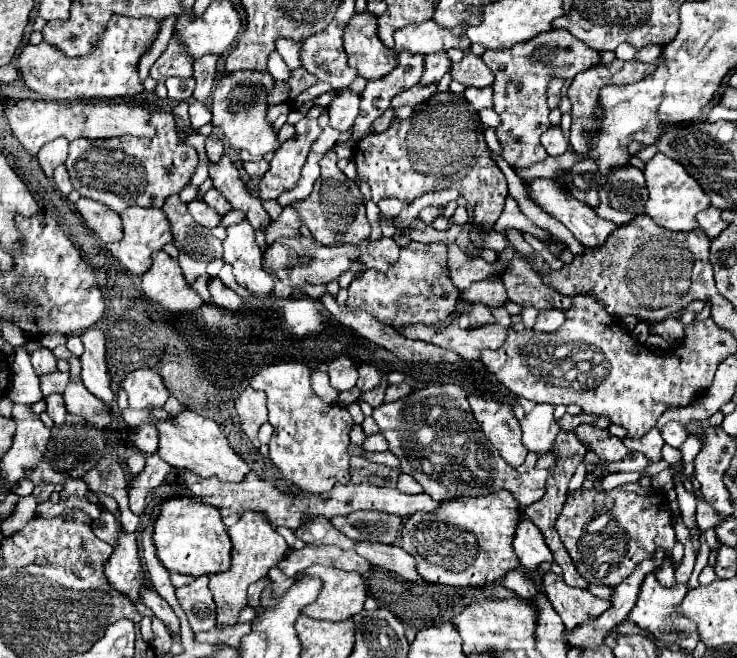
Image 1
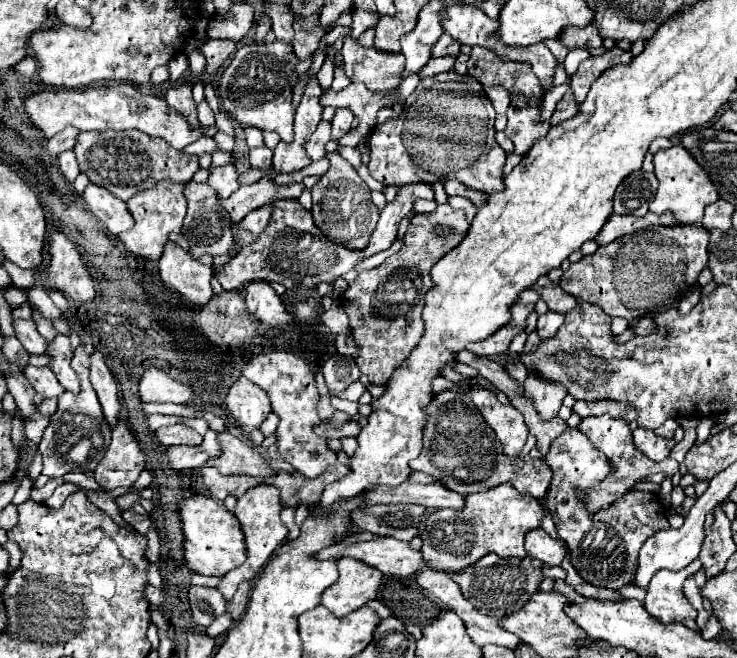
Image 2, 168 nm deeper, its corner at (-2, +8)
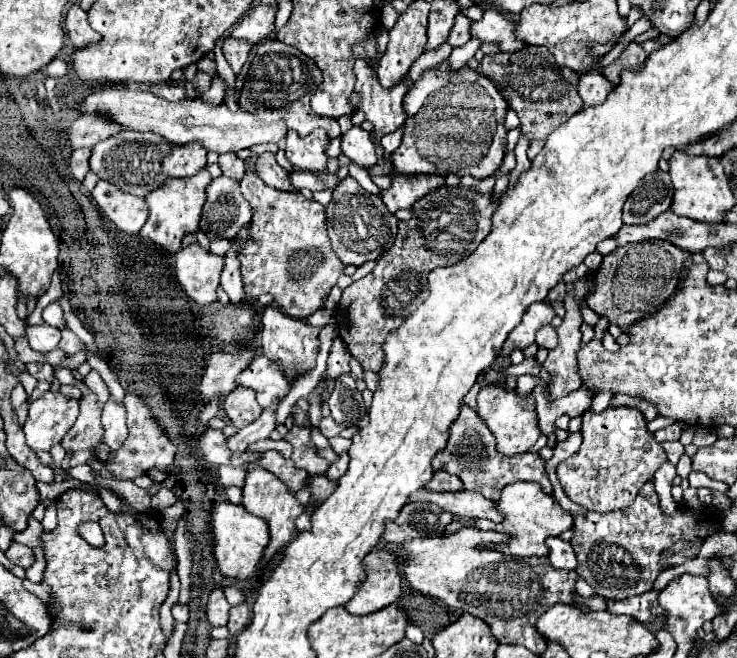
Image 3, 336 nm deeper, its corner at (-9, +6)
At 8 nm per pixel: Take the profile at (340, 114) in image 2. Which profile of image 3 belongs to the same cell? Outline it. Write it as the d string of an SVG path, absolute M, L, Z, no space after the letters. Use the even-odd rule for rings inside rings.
M352 126L346 134L342 134L342 152L362 168L376 164L370 132L362 130L360 126Z

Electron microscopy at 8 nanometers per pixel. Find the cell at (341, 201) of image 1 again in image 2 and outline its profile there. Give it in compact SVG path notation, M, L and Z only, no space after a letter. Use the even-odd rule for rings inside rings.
M337 152L329 154L331 168L327 174L321 176L317 186L311 188L313 194L313 220L321 228L321 232L327 236L327 240L335 244L343 244L345 248L367 248L371 232L375 230L375 224L379 220L379 208L371 202L371 190L369 186L359 178L355 168L343 160Z

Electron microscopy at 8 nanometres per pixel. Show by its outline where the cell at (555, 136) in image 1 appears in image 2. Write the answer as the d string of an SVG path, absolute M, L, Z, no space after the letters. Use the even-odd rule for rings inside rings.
M567 90L565 96L561 98L561 102L557 104L557 110L555 110L553 116L557 116L555 122L565 122L565 120L569 120L571 116L577 116L577 112L579 112L579 104L577 104L573 92Z

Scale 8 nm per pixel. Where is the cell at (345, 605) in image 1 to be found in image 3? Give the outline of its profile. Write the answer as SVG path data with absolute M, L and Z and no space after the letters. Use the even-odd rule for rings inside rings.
M372 550L362 566L366 570L366 580L360 582L352 600L344 604L350 614L370 614L388 604L392 604L402 590L398 556L388 550Z

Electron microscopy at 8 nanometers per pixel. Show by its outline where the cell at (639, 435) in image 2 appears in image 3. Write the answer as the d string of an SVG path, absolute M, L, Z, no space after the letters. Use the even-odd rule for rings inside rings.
M676 440L676 442L662 442L662 448L666 450L666 456L672 464L678 462L678 458L684 454L684 446Z

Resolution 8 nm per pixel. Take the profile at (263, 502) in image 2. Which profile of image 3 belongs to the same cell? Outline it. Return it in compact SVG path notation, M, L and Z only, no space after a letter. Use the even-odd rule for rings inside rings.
M260 466L248 468L248 476L244 482L244 490L242 490L242 504L250 514L264 518L270 528L270 542L268 542L268 546L264 550L264 558L262 558L262 564L266 564L280 548L284 548L298 534L296 518L304 512L304 506L300 502L296 502L294 494L272 472L268 472Z

